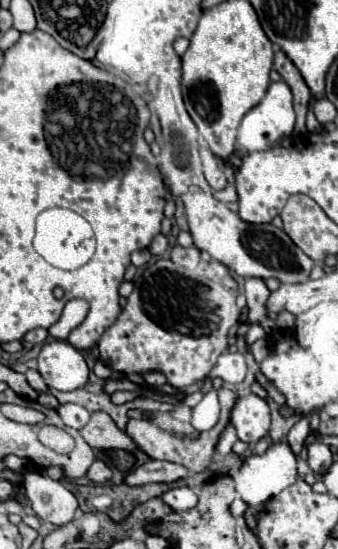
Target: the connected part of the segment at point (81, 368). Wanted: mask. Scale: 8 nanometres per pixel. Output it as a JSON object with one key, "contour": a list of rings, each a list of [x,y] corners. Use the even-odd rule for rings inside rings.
{"contour":[[[67,341],[45,343],[37,361],[37,371],[51,389],[73,391],[85,387],[89,379],[89,367],[83,355]]]}

